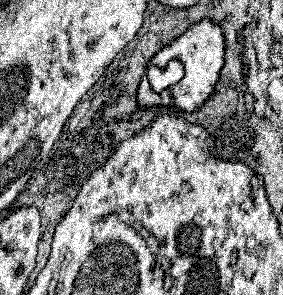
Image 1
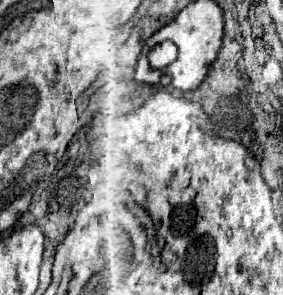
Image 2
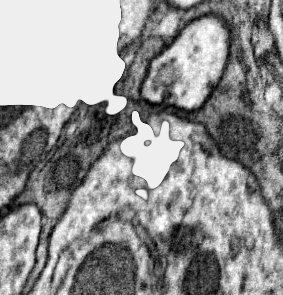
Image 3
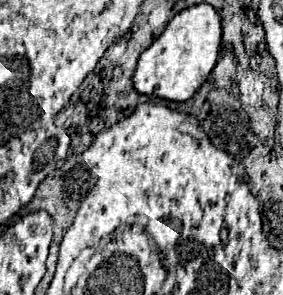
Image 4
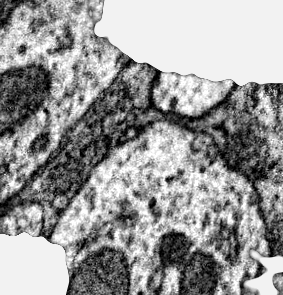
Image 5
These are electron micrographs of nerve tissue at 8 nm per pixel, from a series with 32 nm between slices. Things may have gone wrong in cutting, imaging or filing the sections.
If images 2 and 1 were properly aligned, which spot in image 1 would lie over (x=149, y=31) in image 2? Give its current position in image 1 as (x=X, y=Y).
(x=152, y=51)

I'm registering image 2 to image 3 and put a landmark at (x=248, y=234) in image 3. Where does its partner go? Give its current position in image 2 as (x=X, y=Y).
(x=245, y=214)

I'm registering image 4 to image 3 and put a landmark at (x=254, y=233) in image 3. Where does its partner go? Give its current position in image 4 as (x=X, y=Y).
(x=244, y=224)

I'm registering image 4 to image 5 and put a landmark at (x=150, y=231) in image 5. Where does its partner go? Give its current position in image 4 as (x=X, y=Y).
(x=160, y=233)

